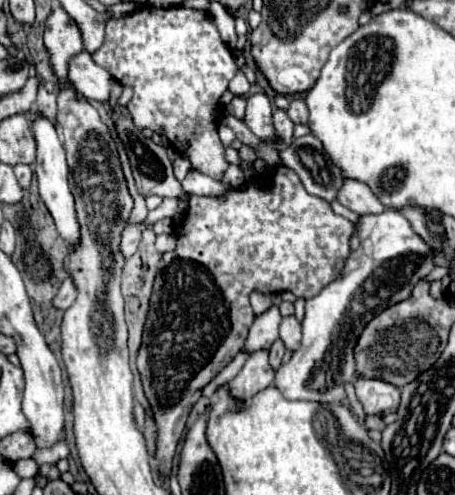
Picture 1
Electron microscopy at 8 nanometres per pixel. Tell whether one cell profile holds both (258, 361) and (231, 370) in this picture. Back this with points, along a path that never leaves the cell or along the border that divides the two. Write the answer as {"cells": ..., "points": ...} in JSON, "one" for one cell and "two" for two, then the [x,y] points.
{"cells":"two","points":[[228,383],[243,369],[250,353]]}

